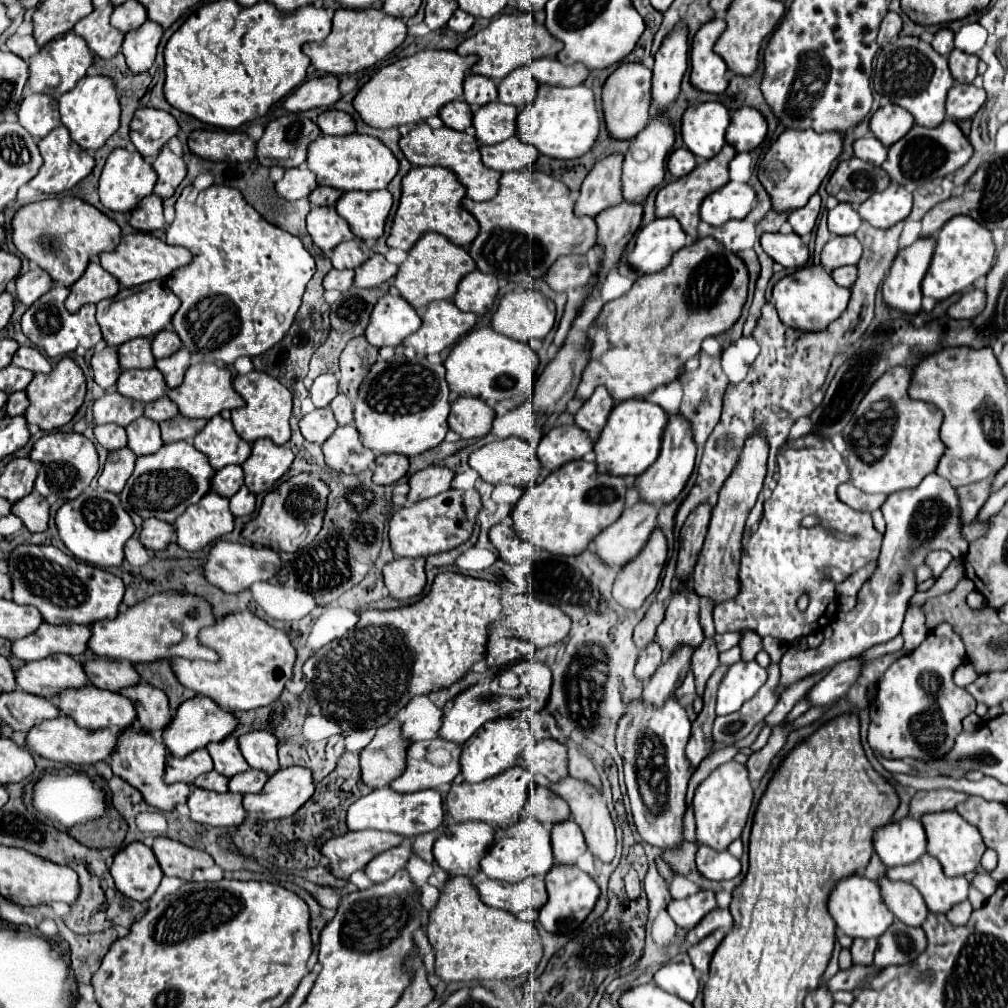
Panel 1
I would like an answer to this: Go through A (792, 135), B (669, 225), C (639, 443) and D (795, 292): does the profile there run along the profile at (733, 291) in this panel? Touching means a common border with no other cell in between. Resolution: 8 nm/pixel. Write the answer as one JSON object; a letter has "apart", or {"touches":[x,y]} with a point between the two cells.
{"A":"apart","B":{"touches":[665,265]},"C":{"touches":[631,398]},"D":"apart"}

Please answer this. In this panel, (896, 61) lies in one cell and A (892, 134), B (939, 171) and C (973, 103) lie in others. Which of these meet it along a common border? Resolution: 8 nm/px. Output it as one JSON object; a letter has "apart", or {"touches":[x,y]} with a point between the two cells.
{"A":{"touches":[903,108]},"B":{"touches":[932,126]},"C":{"touches":[946,100]}}

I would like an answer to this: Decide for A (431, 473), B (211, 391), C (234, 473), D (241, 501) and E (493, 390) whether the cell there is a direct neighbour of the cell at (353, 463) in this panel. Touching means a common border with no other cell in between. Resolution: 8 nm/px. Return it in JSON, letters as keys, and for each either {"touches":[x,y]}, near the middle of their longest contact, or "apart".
{"A":"apart","B":"apart","C":"apart","D":"apart","E":"apart"}

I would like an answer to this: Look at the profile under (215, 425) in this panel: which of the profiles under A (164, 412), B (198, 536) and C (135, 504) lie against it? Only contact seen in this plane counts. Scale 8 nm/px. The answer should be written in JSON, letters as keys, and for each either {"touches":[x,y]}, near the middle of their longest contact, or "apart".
{"A":"apart","B":"apart","C":{"touches":[203,454]}}

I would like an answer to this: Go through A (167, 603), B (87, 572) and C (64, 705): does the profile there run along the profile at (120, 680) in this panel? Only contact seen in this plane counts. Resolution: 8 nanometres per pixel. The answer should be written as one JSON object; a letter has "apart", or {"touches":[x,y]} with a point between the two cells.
{"A":{"touches":[106,657]},"B":"apart","C":{"touches":[103,688]}}

